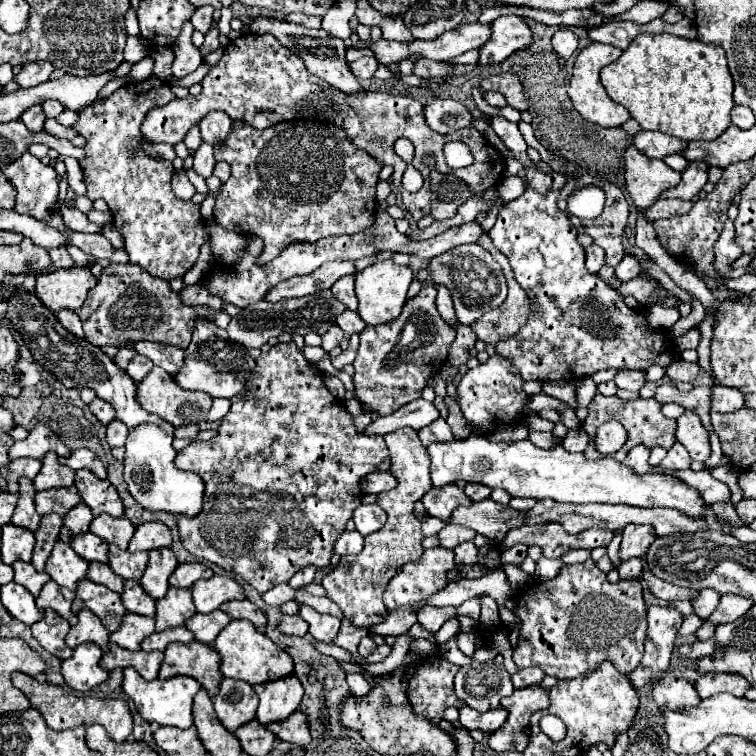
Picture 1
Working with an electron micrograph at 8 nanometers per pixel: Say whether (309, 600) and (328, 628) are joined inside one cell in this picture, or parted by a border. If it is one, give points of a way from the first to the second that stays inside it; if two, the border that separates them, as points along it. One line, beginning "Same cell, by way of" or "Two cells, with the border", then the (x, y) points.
Two cells, with the border (300, 605), (305, 605), (305, 607), (313, 608), (313, 611), (316, 611), (317, 613), (331, 614), (332, 616), (341, 619)

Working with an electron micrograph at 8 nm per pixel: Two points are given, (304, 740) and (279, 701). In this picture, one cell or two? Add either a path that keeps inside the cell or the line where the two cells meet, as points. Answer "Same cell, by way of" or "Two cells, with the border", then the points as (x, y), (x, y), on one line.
Two cells, with the border (265, 725), (272, 722), (285, 720), (286, 718), (288, 718), (288, 716), (291, 716), (294, 712), (297, 712), (299, 709)

